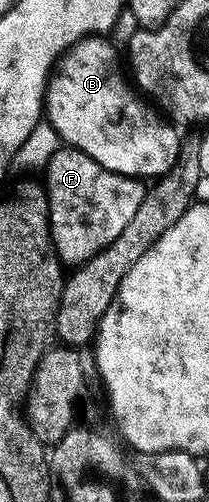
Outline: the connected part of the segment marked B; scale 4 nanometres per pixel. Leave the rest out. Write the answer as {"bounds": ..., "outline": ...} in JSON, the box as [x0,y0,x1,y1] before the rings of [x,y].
{"bounds":[43,37,182,177],"outline":[[[101,37],[83,38],[80,42],[74,43],[61,57],[52,72],[49,86],[45,92],[43,107],[47,112],[48,123],[54,127],[60,138],[68,146],[77,147],[95,161],[99,161],[99,165],[103,165],[115,173],[134,177],[146,177],[145,175],[160,177],[166,175],[176,166],[177,155],[181,151],[182,140],[177,139],[178,128],[172,122],[162,118],[134,90],[123,71],[123,76],[121,76],[121,71],[117,68],[117,55],[113,52],[113,49],[115,49],[114,44],[109,41],[104,43],[103,40],[104,38]]]}

